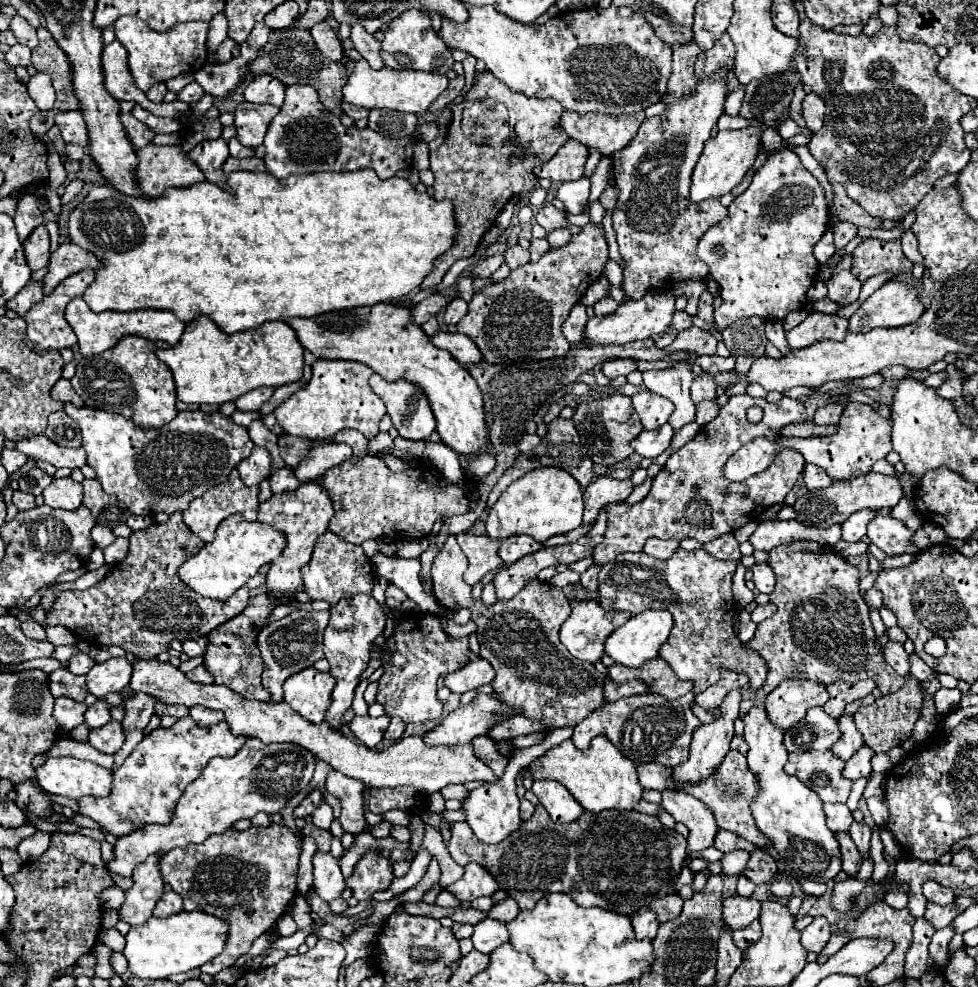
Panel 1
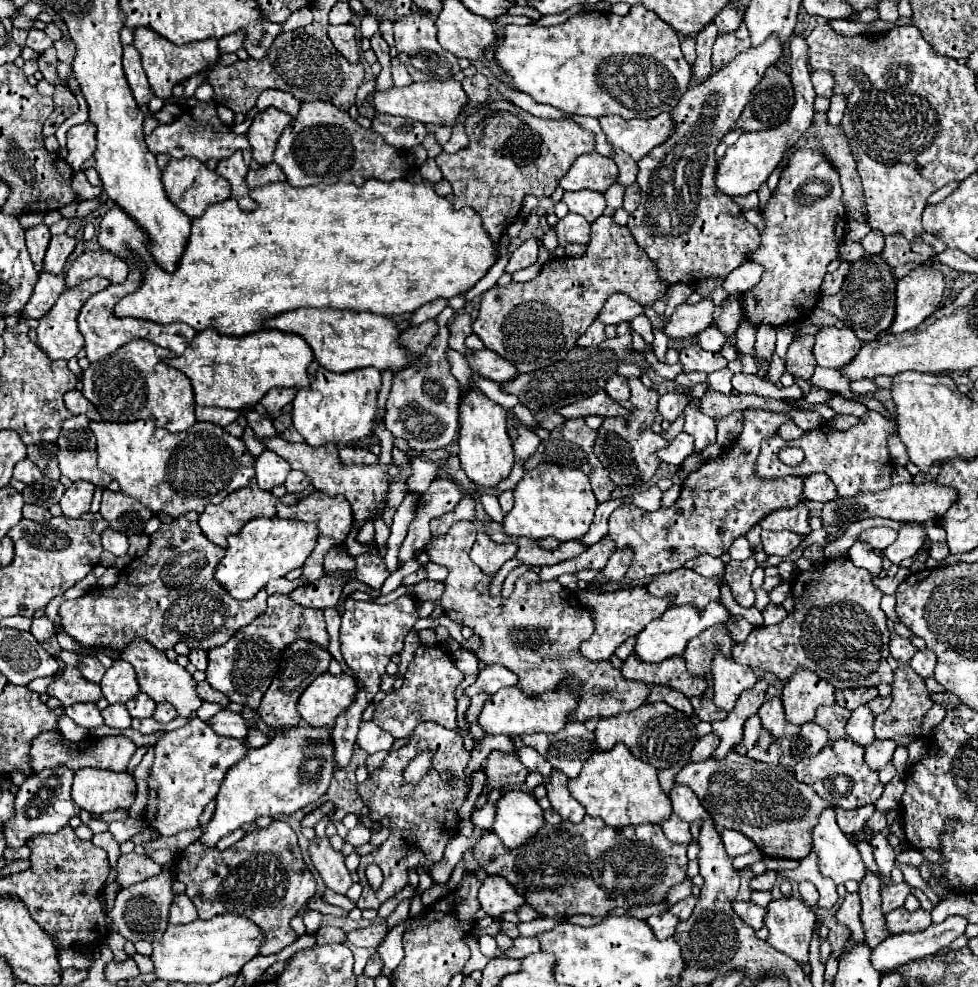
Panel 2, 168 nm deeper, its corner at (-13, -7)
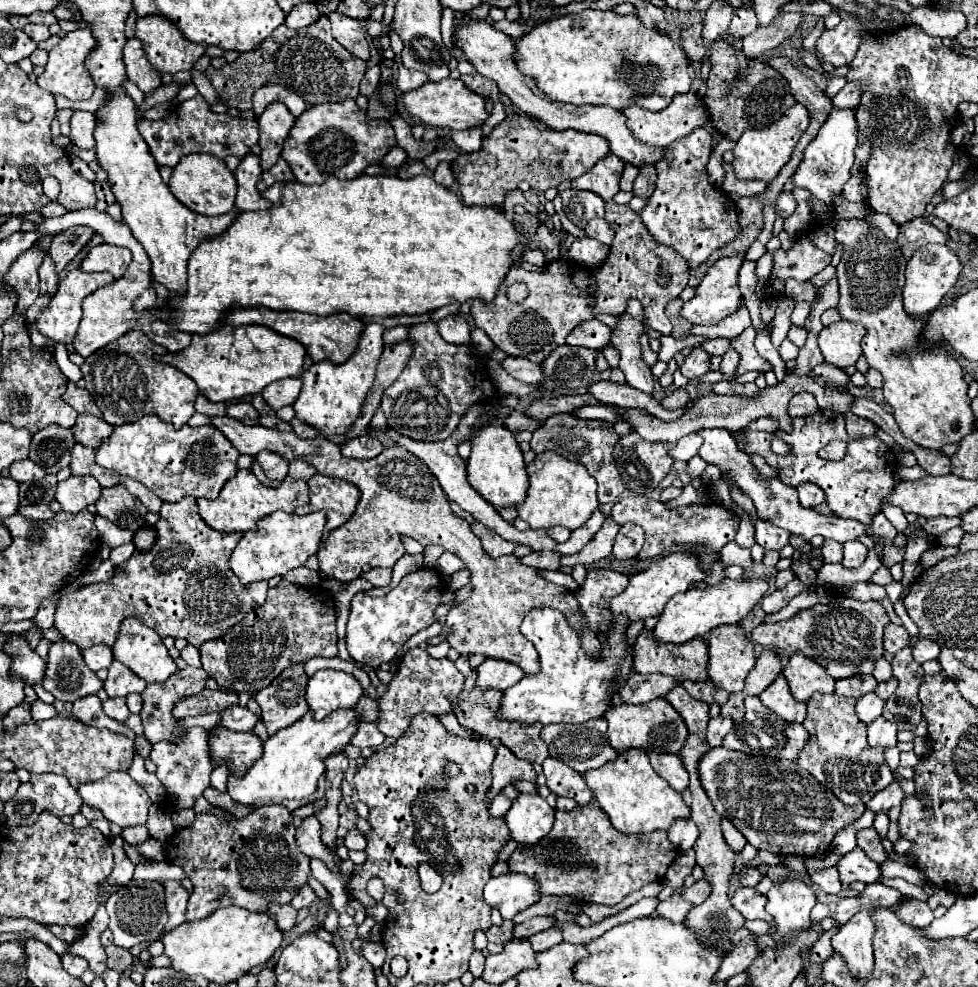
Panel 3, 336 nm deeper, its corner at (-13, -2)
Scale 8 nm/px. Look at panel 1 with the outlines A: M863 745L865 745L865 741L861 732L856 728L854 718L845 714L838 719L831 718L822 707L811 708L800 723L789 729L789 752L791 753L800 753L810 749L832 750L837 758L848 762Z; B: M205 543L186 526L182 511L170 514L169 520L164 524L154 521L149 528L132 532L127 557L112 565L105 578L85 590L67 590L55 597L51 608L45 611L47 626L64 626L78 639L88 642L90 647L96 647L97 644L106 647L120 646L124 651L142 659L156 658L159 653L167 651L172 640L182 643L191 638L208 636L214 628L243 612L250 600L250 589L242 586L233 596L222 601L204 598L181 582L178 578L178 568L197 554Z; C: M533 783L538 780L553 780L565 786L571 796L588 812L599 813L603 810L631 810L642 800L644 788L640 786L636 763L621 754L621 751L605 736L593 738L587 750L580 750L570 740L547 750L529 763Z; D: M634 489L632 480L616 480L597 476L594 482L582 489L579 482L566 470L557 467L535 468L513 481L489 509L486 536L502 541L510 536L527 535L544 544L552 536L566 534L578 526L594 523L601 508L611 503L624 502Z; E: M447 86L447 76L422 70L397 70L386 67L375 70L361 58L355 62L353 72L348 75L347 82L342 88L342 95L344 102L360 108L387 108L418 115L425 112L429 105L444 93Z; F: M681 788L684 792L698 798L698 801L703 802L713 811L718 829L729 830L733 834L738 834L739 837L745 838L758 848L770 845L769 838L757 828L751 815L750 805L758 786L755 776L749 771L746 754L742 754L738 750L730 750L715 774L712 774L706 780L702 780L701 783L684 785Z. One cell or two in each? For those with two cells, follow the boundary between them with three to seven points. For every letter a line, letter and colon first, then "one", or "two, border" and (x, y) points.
A: two, border (838, 719), (837, 724), (841, 737), (831, 747), (832, 749)
B: one
C: one
D: two, border (584, 489), (581, 496), (583, 501), (582, 524)
E: one
F: one

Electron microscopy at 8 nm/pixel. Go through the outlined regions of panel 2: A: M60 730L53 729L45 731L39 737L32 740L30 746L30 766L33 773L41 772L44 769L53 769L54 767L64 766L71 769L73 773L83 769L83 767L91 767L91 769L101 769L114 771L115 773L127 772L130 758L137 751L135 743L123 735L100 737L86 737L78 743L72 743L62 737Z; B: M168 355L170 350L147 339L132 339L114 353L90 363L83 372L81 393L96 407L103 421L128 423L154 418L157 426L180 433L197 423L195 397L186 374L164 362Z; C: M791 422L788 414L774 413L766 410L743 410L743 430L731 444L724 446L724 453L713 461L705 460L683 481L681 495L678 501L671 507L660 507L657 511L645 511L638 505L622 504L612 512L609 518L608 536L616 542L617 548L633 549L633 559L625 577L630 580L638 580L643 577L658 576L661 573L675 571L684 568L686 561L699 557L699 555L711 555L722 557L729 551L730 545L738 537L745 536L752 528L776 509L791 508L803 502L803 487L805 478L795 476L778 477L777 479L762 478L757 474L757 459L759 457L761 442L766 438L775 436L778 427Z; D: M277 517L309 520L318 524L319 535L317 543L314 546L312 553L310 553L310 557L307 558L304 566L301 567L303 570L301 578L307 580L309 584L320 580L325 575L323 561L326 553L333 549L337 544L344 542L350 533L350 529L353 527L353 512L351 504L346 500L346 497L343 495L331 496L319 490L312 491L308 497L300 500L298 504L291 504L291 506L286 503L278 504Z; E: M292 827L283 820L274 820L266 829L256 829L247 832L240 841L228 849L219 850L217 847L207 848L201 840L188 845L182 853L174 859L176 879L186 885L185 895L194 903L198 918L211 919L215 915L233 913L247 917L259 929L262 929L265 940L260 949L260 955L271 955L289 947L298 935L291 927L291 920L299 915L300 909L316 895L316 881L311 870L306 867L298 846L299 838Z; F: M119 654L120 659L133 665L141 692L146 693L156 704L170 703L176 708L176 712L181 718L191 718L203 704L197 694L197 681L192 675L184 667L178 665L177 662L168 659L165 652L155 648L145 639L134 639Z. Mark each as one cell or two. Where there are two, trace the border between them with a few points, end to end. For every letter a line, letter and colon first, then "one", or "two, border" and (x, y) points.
A: one
B: one
C: one
D: one
E: one
F: one

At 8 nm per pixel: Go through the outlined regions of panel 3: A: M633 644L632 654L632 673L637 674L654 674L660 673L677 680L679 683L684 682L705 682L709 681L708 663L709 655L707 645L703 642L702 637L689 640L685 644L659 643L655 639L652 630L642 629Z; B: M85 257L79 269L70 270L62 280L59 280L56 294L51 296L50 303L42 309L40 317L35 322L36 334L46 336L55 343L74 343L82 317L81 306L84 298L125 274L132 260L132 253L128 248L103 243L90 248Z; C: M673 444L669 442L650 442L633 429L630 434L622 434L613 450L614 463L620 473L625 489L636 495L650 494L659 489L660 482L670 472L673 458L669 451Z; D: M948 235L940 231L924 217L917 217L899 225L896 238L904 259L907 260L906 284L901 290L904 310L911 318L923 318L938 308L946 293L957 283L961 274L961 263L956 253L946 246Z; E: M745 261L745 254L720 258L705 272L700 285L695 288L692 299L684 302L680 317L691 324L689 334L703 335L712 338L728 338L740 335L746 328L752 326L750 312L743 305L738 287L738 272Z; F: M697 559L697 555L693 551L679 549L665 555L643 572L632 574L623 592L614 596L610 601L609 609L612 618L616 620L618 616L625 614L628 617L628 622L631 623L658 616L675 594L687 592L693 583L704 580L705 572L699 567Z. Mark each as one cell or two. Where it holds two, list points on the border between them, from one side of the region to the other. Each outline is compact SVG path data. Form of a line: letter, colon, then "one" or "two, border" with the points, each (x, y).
A: one
B: two, border (79, 269), (88, 272), (107, 271), (114, 279)
C: one
D: two, border (944, 245), (932, 242), (924, 245), (911, 255), (909, 261)
E: two, border (742, 305), (715, 323), (692, 325)
F: one

